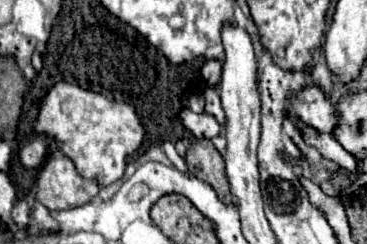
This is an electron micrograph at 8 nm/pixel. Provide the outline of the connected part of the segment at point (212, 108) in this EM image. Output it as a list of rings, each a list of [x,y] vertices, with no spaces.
[[[208,88],[208,90],[206,90],[206,108],[204,108],[204,112],[210,114],[210,116],[214,116],[220,126],[226,124],[226,120],[224,120],[224,110],[220,108],[220,96],[218,96],[216,88]]]

